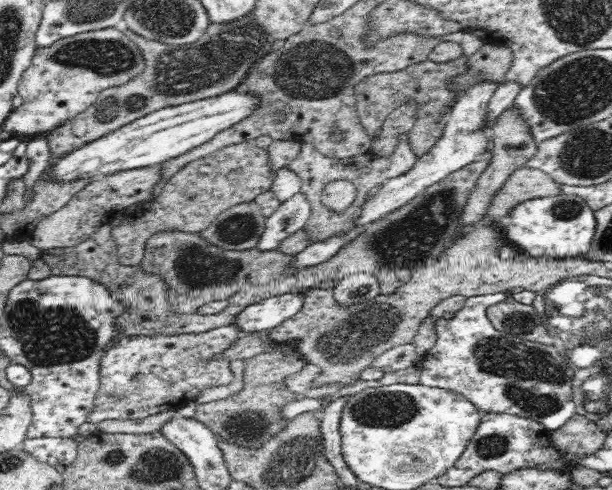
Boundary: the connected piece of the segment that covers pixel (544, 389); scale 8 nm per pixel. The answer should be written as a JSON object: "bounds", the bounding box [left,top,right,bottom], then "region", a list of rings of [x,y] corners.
{"bounds":[417,295,575,432],"region":[[[474,295],[467,298],[467,303],[463,307],[463,311],[458,311],[452,318],[439,318],[435,321],[435,332],[437,332],[437,339],[435,345],[421,357],[417,368],[420,373],[420,384],[427,387],[439,387],[444,390],[454,391],[465,396],[472,404],[475,404],[483,413],[509,413],[525,417],[541,423],[547,431],[553,432],[560,429],[571,417],[575,415],[575,404],[572,402],[572,381],[574,376],[574,367],[569,360],[559,354],[559,351],[553,345],[545,345],[532,341],[521,340],[515,335],[509,335],[505,332],[495,329],[491,320],[487,317],[487,308],[492,305],[487,305],[489,301],[483,299],[485,295]]]}

